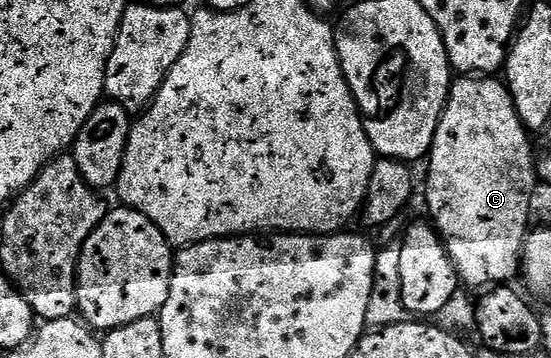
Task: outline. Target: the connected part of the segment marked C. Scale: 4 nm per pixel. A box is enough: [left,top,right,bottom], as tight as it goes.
[426,75,535,290]

